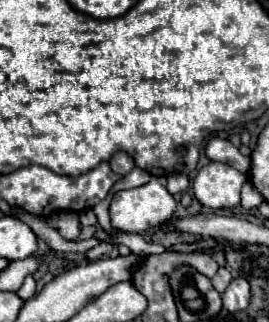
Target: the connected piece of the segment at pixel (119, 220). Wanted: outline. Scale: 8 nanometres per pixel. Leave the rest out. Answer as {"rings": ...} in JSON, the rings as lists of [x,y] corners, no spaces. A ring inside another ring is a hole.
{"rings":[[[152,177],[142,187],[114,193],[110,219],[114,229],[140,233],[168,221],[174,215],[174,209],[176,201],[166,191],[166,179]]]}

